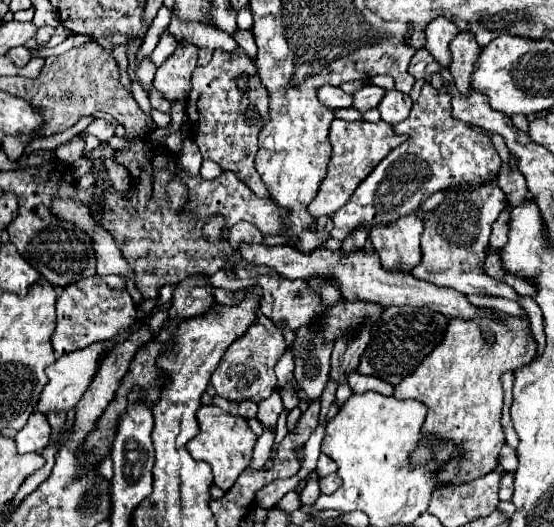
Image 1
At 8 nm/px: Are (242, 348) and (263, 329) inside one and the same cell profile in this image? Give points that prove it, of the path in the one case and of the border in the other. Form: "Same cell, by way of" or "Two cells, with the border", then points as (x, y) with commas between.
Same cell, by way of (255, 344)

